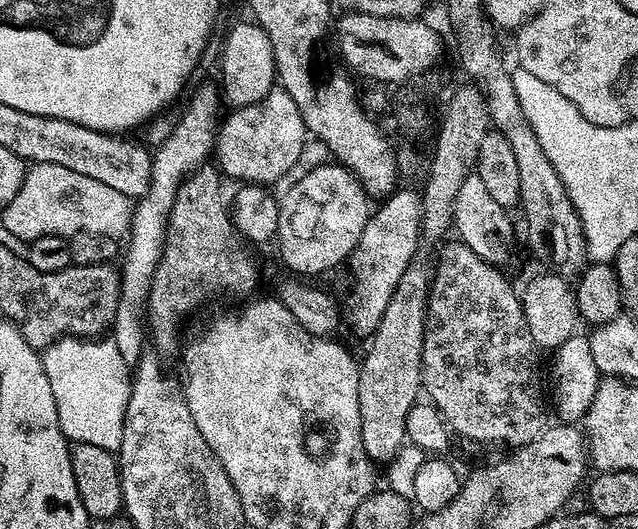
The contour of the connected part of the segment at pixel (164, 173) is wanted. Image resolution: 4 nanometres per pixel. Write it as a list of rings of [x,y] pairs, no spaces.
[[[211,82],[203,83],[191,96],[191,100],[182,114],[181,118],[177,118],[174,123],[173,130],[167,139],[156,147],[152,153],[152,170],[148,184],[147,193],[142,195],[134,205],[131,213],[131,228],[127,233],[128,246],[125,246],[125,254],[127,250],[127,259],[121,263],[121,292],[120,302],[118,304],[117,313],[111,329],[112,341],[117,344],[118,352],[121,353],[121,358],[128,362],[136,362],[146,347],[147,341],[147,302],[149,292],[151,291],[151,278],[155,275],[156,264],[160,262],[163,255],[164,240],[167,238],[167,224],[169,216],[172,212],[172,206],[176,202],[177,192],[180,190],[184,180],[197,169],[204,165],[212,155],[215,146],[215,140],[218,135],[219,119],[219,104],[221,105],[221,92],[218,85]]]

